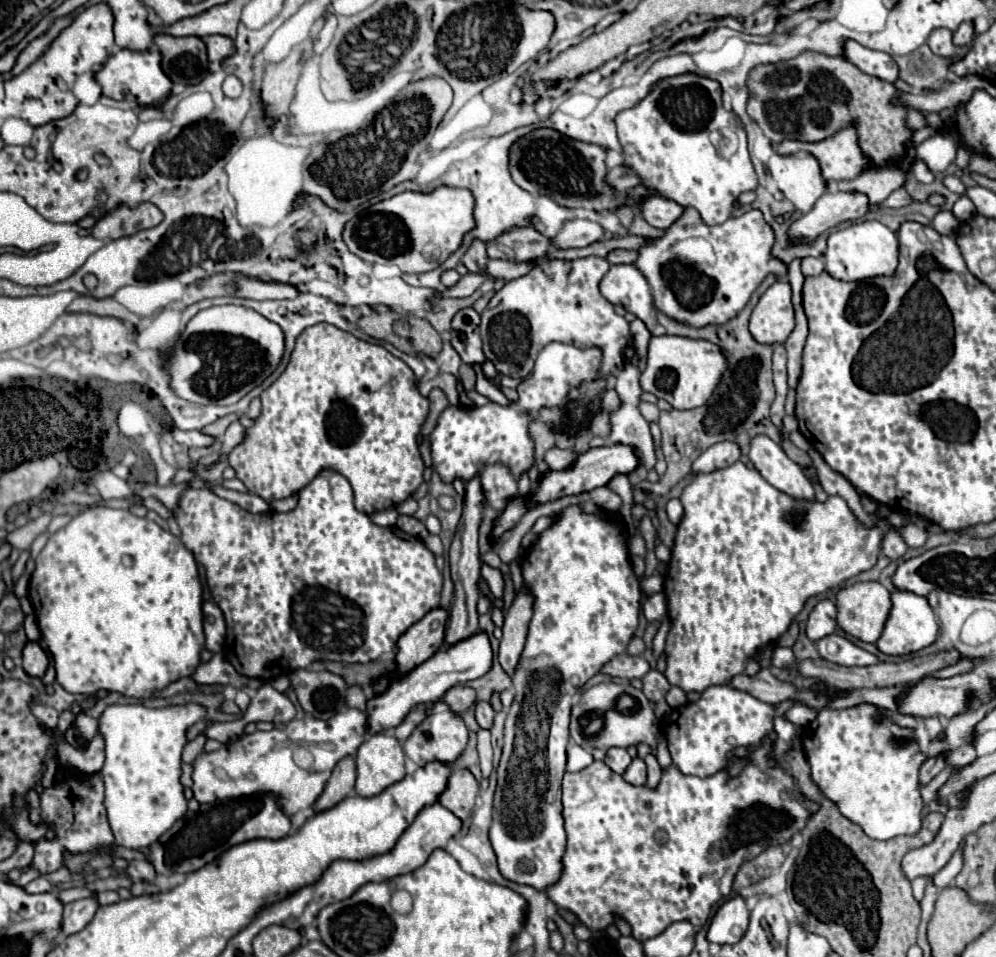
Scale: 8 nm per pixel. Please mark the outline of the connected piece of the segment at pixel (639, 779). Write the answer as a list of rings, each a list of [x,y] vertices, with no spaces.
[[[635,758],[631,762],[631,766],[625,770],[623,778],[629,782],[629,784],[635,784],[635,786],[641,786],[647,782],[647,766],[641,758]]]

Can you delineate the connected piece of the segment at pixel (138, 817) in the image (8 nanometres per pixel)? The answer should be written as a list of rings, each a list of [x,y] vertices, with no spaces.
[[[111,704],[99,716],[99,734],[105,740],[105,762],[101,768],[105,780],[105,808],[115,840],[123,848],[141,850],[151,846],[187,812],[187,800],[181,784],[181,752],[187,744],[187,728],[205,718],[207,710],[199,704],[147,708],[143,704]]]

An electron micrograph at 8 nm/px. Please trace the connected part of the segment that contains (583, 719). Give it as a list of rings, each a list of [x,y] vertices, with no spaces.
[[[615,682],[597,684],[581,694],[579,702],[573,706],[571,712],[571,738],[585,750],[593,748],[605,750],[613,746],[629,748],[641,742],[655,746],[657,726],[659,722],[653,714],[653,704],[641,690],[633,688],[631,684],[615,684]]]

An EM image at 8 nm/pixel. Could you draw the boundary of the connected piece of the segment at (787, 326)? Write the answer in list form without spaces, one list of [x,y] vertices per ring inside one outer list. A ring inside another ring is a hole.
[[[777,280],[759,298],[753,308],[749,330],[761,344],[783,344],[795,326],[791,302],[791,286],[787,280]]]

